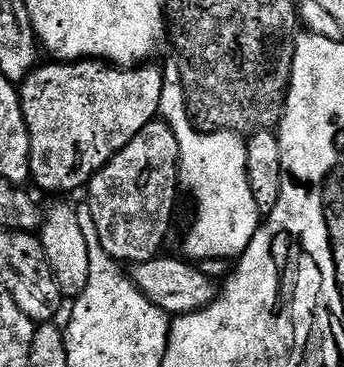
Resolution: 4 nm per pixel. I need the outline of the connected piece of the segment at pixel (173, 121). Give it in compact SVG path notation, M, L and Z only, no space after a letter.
M178 64L165 67L163 78L165 86L160 96L159 117L169 123L180 144L179 185L192 194L196 204L197 217L186 236L185 255L193 259L237 259L249 248L249 242L256 236L260 225L256 196L252 196L252 188L248 184L246 142L227 130L203 131L195 125Z

